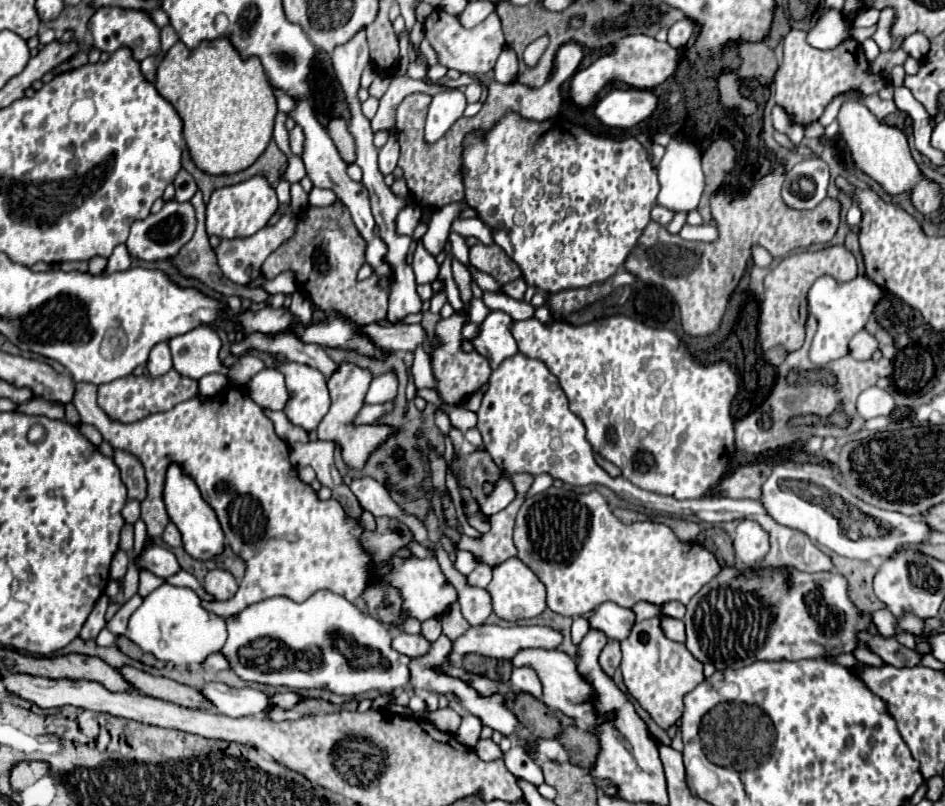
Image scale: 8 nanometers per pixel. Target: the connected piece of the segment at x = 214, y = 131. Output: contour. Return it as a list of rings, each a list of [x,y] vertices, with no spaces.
[[[229,37],[203,41],[197,49],[189,49],[183,41],[177,41],[159,61],[155,87],[183,119],[183,137],[189,147],[189,153],[197,167],[205,173],[229,175],[243,171],[257,161],[257,157],[265,151],[271,141],[273,119],[277,113],[273,87],[269,85],[261,61],[257,57],[243,59],[239,51],[231,45]]]

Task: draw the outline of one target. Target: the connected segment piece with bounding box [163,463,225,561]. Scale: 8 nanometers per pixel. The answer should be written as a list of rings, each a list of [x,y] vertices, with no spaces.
[[[169,463],[169,467],[167,467],[165,487],[163,487],[163,503],[165,503],[169,519],[181,531],[183,547],[191,557],[207,561],[223,551],[225,539],[223,539],[223,531],[219,527],[219,521],[215,517],[215,511],[203,501],[195,481],[183,471],[183,467],[179,463]]]

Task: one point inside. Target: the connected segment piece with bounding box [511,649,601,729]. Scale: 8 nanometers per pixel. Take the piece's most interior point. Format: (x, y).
(563, 690)

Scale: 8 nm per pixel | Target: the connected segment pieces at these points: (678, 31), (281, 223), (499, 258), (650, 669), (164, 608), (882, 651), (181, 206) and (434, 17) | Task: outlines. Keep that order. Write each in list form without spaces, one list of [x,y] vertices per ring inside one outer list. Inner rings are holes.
[[[689,19],[677,21],[675,25],[669,27],[669,39],[667,39],[667,43],[671,47],[675,47],[675,49],[677,47],[685,47],[687,41],[691,39],[691,35],[693,35],[693,27],[695,27],[695,23],[689,21]]]
[[[289,211],[273,227],[263,227],[263,229],[259,229],[259,233],[255,233],[251,237],[245,237],[243,241],[227,241],[227,239],[223,239],[219,243],[219,247],[215,249],[215,253],[217,253],[217,261],[219,261],[219,267],[225,273],[225,277],[231,279],[233,283],[247,285],[251,279],[255,279],[261,273],[261,265],[269,257],[269,253],[273,253],[283,241],[293,237],[295,225],[297,225],[297,217]]]
[[[475,245],[469,249],[471,265],[475,265],[479,271],[489,273],[497,281],[504,285],[521,276],[518,265],[497,245]]]
[[[659,617],[635,623],[629,637],[621,641],[621,653],[621,673],[629,695],[639,701],[639,705],[653,717],[653,721],[661,729],[667,731],[683,717],[683,697],[705,679],[703,663],[693,657],[685,643],[677,643],[665,637]]]
[[[163,583],[149,597],[145,597],[141,607],[131,615],[125,635],[145,653],[155,655],[161,661],[193,667],[203,665],[209,655],[223,649],[227,641],[227,621],[225,617],[203,609],[195,591]]]
[[[861,633],[859,639],[863,643],[869,643],[869,649],[873,653],[877,653],[887,665],[893,665],[893,667],[899,667],[899,669],[901,667],[917,667],[917,665],[921,665],[921,655],[915,653],[913,649],[903,647],[893,637],[879,637],[879,635]]]
[[[169,201],[163,205],[159,213],[151,213],[149,217],[135,221],[131,225],[131,233],[127,239],[127,247],[131,249],[131,255],[143,261],[157,261],[157,259],[169,259],[179,253],[179,249],[189,243],[189,239],[195,233],[195,209],[191,203],[179,203],[179,201]]]
[[[435,9],[423,23],[425,27],[425,37],[429,39],[431,47],[437,53],[437,59],[443,67],[447,69],[457,69],[461,73],[469,73],[469,75],[477,75],[477,73],[489,73],[495,67],[495,61],[501,53],[501,49],[505,47],[505,39],[503,39],[503,29],[501,29],[501,19],[499,15],[493,11],[485,21],[481,21],[477,27],[473,29],[465,29],[461,27],[459,19],[443,9]]]

